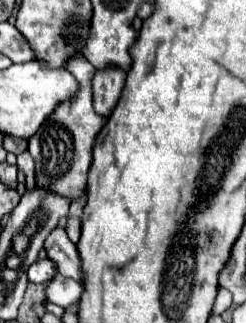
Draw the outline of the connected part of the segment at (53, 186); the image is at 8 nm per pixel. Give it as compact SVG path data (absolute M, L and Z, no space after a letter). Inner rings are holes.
M83 55L69 59L65 67L75 75L75 79L81 85L81 91L77 91L77 95L71 97L67 103L61 103L55 109L55 113L45 121L41 131L37 131L29 139L29 153L35 159L37 187L53 191L57 195L65 195L71 201L79 201L87 193L87 173L91 167L91 153L93 153L95 137L105 125L105 117L97 115L91 103L91 77L95 67Z

